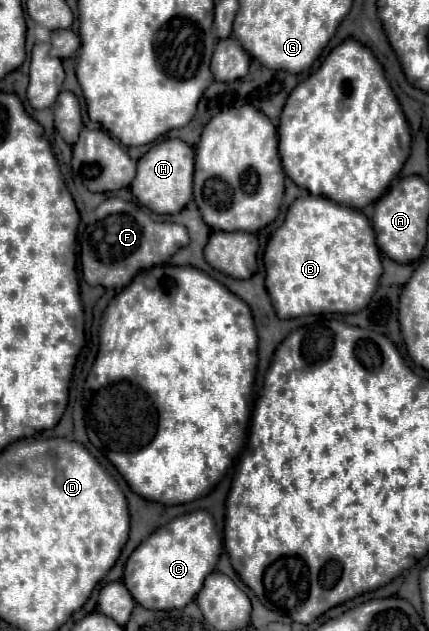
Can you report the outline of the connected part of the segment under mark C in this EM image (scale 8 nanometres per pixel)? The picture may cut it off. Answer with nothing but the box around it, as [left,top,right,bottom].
[123,511,221,611]

